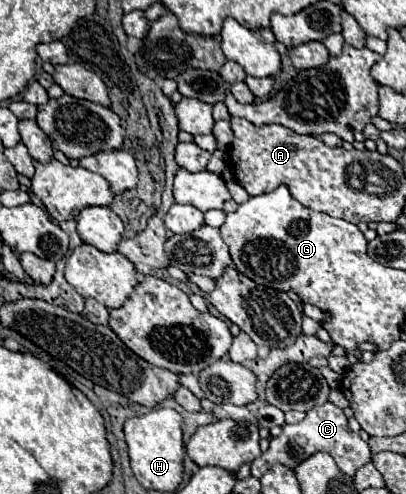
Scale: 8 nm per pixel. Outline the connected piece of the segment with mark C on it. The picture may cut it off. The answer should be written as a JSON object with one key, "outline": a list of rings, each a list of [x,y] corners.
{"outline":[[[326,402],[322,406],[314,406],[312,410],[306,412],[306,418],[294,426],[284,426],[282,428],[282,434],[280,436],[274,436],[270,438],[270,448],[252,462],[252,474],[256,478],[260,478],[272,464],[284,464],[286,468],[296,468],[304,458],[308,458],[310,454],[314,452],[328,452],[338,468],[348,474],[348,476],[354,476],[354,472],[364,466],[368,460],[370,460],[370,446],[350,430],[348,426],[348,418],[344,416],[344,410],[338,408],[336,404],[332,402]]]}

